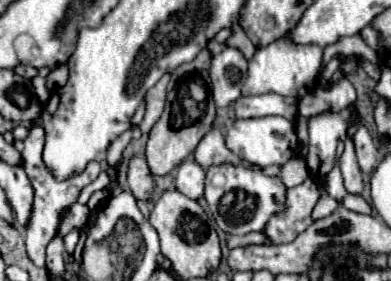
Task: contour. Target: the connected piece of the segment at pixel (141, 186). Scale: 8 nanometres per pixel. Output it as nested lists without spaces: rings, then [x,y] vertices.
[[[132,156],[128,160],[126,182],[128,182],[130,192],[138,200],[150,200],[152,190],[154,190],[154,178],[152,178],[152,174],[148,170],[148,164],[146,164],[144,156]]]

